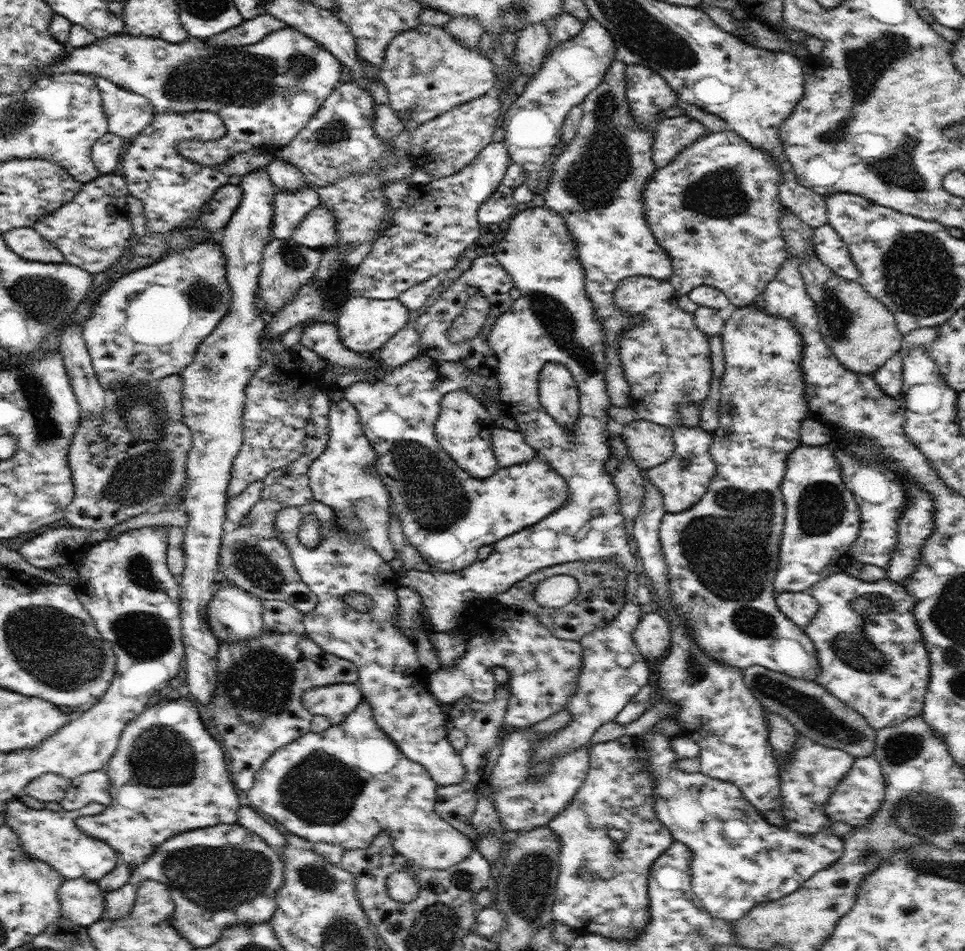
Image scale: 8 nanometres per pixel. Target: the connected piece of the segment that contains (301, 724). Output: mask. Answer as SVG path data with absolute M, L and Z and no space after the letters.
M263 601L264 635L260 639L220 643L216 692L212 698L214 722L224 748L230 754L230 773L239 791L247 793L254 786L256 773L263 768L264 762L275 750L310 732L310 722L314 715L303 706L303 694L306 690L328 684L357 684L357 666L317 646L304 628L303 616L288 602Z

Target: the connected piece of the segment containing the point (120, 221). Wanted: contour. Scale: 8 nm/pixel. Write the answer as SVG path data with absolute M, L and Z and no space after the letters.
M98 175L96 179L84 183L70 202L40 217L40 221L31 228L53 243L64 255L66 263L79 266L90 274L98 274L120 260L132 238L133 224L126 204L130 195L122 175Z

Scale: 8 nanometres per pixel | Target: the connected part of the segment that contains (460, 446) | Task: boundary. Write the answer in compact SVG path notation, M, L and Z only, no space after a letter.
M466 390L447 392L440 401L441 409L435 424L435 433L440 446L464 472L472 478L488 478L499 469L492 446L493 425L490 412L485 405Z

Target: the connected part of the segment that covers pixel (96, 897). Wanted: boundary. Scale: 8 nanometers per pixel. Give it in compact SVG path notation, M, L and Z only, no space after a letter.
M86 877L64 879L58 895L61 915L77 925L89 927L104 914L105 893L98 888L97 881Z

